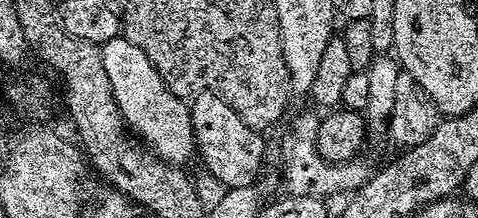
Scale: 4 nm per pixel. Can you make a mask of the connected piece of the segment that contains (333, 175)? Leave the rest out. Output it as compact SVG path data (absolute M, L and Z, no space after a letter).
M304 112L292 122L284 142L286 156L290 164L284 172L287 193L293 197L326 198L336 192L356 192L367 181L370 175L362 160L354 159L346 162L328 162L323 160L316 148L316 133L319 132L321 119L319 115Z

